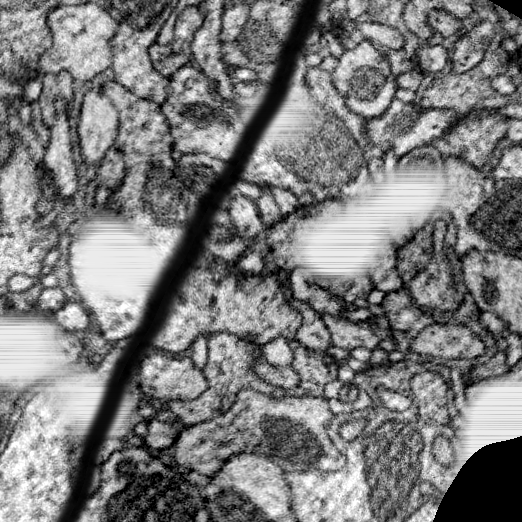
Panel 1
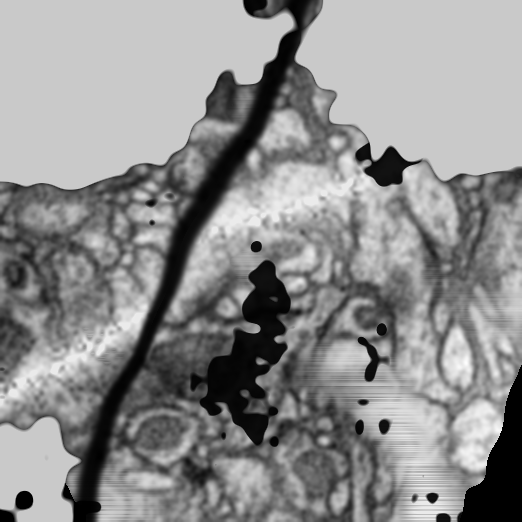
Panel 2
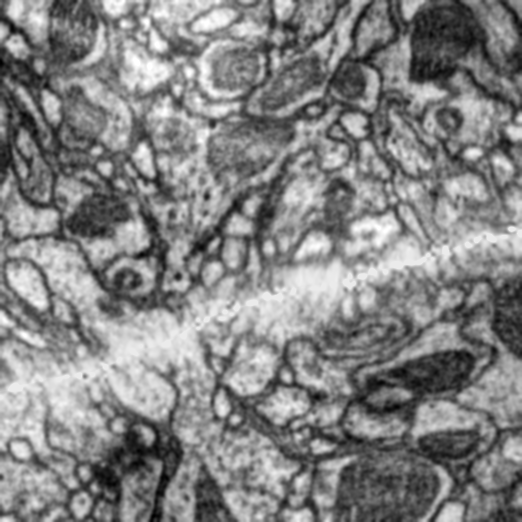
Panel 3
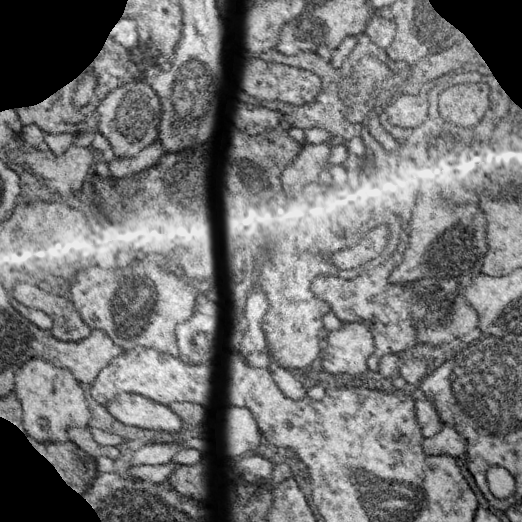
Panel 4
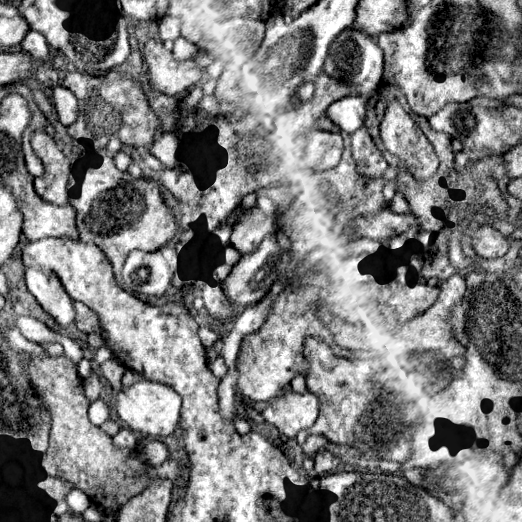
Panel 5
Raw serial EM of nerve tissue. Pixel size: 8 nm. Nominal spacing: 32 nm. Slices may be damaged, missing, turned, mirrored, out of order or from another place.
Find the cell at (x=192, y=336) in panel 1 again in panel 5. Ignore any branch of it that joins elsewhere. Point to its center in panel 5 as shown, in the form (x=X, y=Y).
(x=269, y=361)

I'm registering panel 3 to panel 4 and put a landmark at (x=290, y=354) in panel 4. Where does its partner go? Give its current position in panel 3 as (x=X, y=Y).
(x=241, y=381)

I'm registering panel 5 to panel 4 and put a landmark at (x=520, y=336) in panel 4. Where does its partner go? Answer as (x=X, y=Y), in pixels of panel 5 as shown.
(x=425, y=495)

